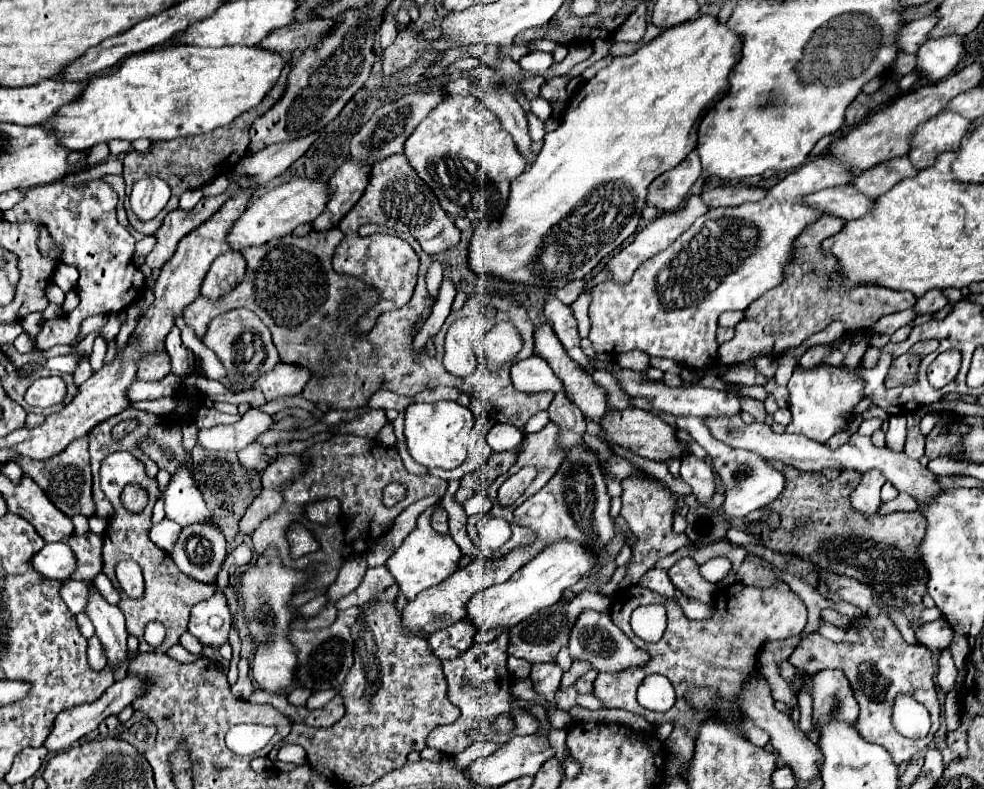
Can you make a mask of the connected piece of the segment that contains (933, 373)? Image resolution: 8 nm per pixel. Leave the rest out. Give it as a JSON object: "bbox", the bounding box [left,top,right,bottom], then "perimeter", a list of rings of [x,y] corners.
{"bbox":[928,349,960,387],"perimeter":[[[948,349],[940,353],[928,367],[928,381],[932,387],[944,387],[952,381],[952,375],[958,375],[960,369],[960,351]]]}

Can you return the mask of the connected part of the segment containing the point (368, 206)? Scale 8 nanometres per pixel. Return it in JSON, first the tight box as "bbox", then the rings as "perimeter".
{"bbox":[338,153,460,255],"perimeter":[[[404,153],[390,155],[388,159],[382,159],[380,163],[374,165],[364,195],[340,221],[338,227],[344,231],[346,239],[350,239],[354,235],[359,235],[358,229],[368,223],[386,225],[388,229],[410,233],[420,243],[420,247],[430,255],[448,251],[460,243],[458,227],[448,217],[448,213],[444,213],[432,189],[416,175],[416,169],[408,163],[408,157]]]}

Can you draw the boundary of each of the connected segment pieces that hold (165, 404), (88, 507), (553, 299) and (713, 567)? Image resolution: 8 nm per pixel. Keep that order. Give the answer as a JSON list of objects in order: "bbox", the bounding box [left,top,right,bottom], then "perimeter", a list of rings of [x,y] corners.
[{"bbox":[130,396,176,415],"perimeter":[[[171,396],[155,400],[144,400],[130,404],[130,406],[138,410],[144,410],[156,415],[169,414],[176,408],[176,405],[176,399]]]},{"bbox":[14,437,94,517],"perimeter":[[[80,437],[76,441],[72,441],[60,455],[52,457],[52,459],[24,459],[22,455],[18,455],[14,461],[20,463],[22,471],[32,477],[40,489],[46,491],[48,499],[68,517],[82,513],[82,515],[94,515],[94,505],[92,505],[92,475],[90,475],[90,461],[88,461],[88,439]]]},{"bbox":[544,293,580,349],"perimeter":[[[554,293],[544,295],[544,315],[552,323],[552,329],[564,349],[572,349],[580,345],[580,335],[576,327],[576,319],[572,315],[572,305],[564,305]]]},{"bbox":[700,557,732,583],"perimeter":[[[712,557],[704,565],[700,565],[700,575],[710,583],[718,583],[720,579],[724,579],[728,575],[730,567],[732,565],[726,557]]]}]

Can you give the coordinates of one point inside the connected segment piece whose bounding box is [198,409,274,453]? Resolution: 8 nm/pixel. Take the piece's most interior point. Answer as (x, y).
(234, 437)

